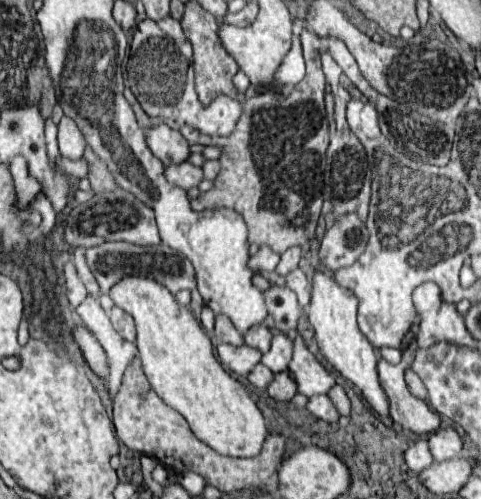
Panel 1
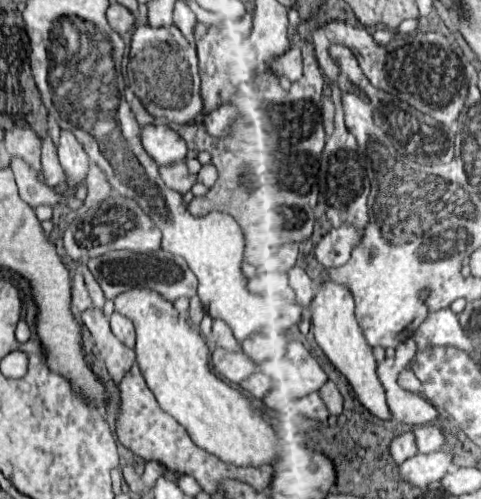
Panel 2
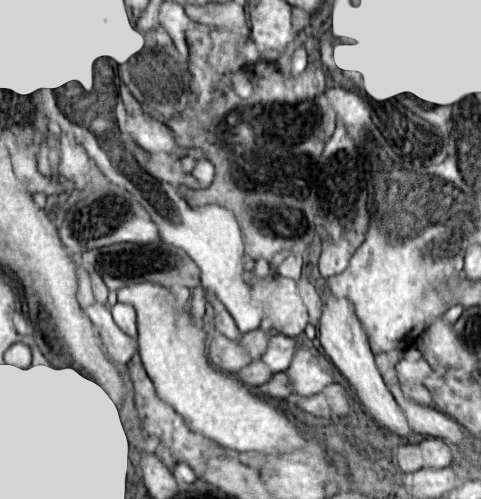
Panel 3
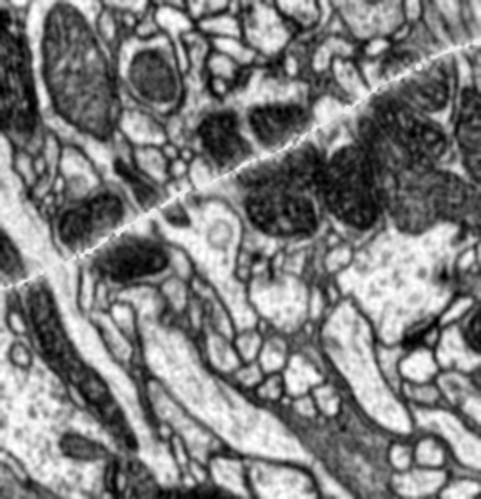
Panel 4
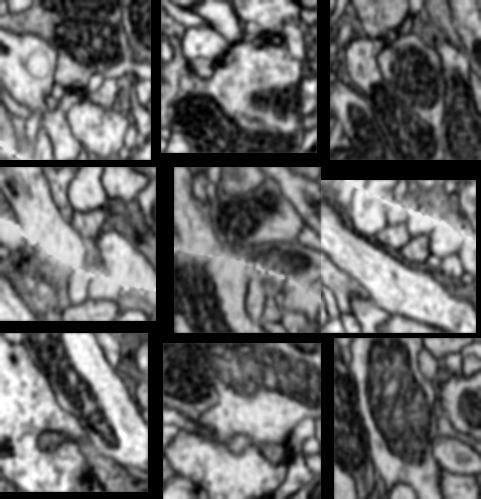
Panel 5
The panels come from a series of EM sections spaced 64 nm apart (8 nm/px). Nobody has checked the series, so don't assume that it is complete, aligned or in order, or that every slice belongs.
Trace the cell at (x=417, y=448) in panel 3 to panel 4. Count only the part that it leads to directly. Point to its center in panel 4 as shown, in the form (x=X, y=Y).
(x=401, y=456)

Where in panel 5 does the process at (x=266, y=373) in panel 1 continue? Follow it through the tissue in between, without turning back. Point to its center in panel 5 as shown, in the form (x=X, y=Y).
(x=398, y=237)

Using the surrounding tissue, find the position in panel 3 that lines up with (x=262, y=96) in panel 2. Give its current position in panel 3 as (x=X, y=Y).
(x=265, y=96)

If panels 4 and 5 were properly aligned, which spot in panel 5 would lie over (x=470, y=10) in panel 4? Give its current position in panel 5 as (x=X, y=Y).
(x=474, y=2)

